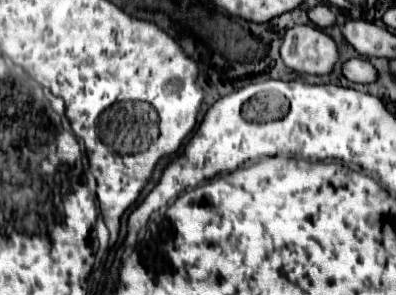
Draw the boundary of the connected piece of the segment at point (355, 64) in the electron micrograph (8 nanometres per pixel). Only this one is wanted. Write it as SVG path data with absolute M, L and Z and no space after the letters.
M352 58L352 60L344 62L342 74L344 74L344 78L348 78L350 82L368 84L368 82L374 82L374 80L376 80L376 70L374 70L374 66L372 66L368 60L364 60L364 58Z

